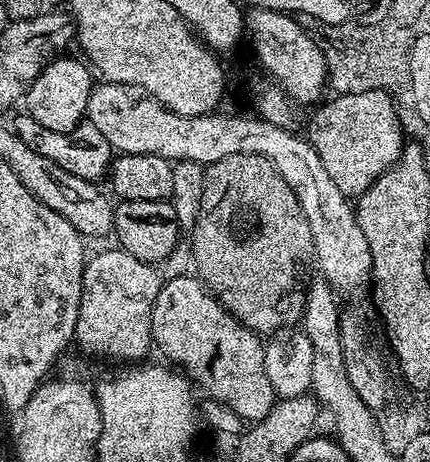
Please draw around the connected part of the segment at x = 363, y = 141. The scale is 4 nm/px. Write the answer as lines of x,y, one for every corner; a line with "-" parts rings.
382,89
343,93
331,98
313,110
315,113
306,125
304,136
316,147
316,155
320,155
320,163
324,163
336,187
344,191
347,199
357,199
398,161
404,144
402,121
393,97

